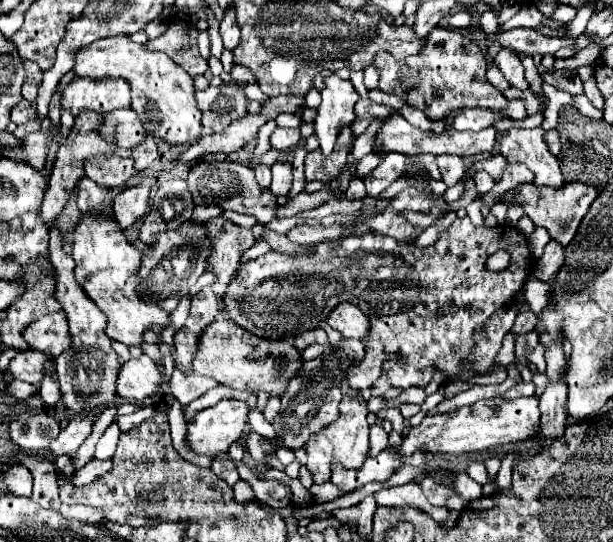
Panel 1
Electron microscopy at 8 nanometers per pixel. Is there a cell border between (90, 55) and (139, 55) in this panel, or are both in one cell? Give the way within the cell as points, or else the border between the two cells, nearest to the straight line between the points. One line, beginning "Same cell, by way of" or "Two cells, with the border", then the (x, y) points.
Same cell, by way of (115, 57)

